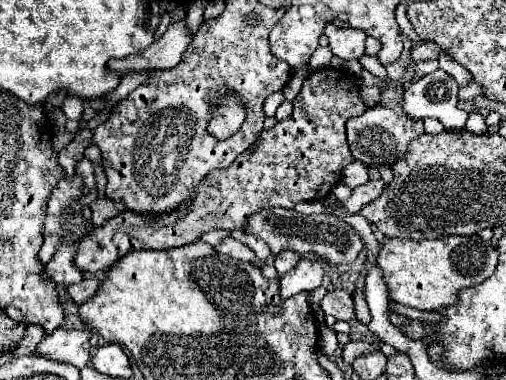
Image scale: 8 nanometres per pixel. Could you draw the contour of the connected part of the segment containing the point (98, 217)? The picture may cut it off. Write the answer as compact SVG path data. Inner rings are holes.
M103 196L103 198L97 198L97 200L91 204L91 210L93 210L93 218L91 218L93 228L101 228L107 220L111 220L111 218L115 218L117 214L125 212L125 204L123 204L121 200L113 202L113 200L109 200L109 198Z

